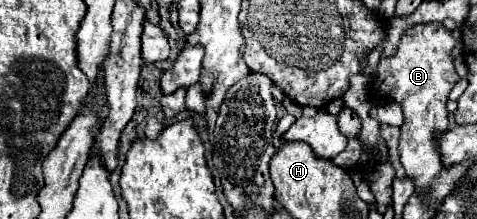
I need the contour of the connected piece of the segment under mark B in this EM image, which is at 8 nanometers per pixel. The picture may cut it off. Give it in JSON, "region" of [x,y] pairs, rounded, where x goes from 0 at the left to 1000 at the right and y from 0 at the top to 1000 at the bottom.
{"region":[[[901,100],[901,110],[872,110],[860,137],[851,137],[839,174],[839,201],[822,256],[801,256],[788,311],[788,338],[780,356],[780,402],[788,420],[818,420],[822,457],[834,466],[847,502],[847,566],[843,566],[843,621],[839,621],[839,740],[851,776],[851,795],[868,822],[872,886],[889,904],[889,922],[901,922],[897,849],[922,804],[927,758],[922,758],[922,703],[914,703],[914,648],[906,648],[906,612],[914,594],[935,594],[939,584],[939,429],[960,374],[960,338],[952,320],[948,283],[948,219],[952,219],[952,174],[922,100]]]}

